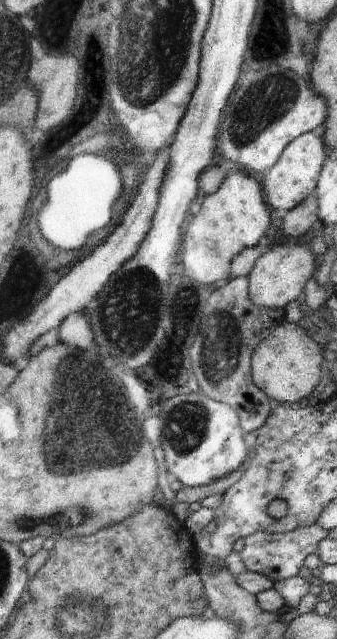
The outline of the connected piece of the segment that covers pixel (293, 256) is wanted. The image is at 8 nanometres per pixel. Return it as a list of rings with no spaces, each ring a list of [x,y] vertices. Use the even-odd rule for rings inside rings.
[[[297,241],[274,245],[256,260],[255,266],[247,276],[248,295],[255,306],[275,312],[275,306],[285,306],[301,294],[303,286],[313,277],[315,270],[315,256],[307,247],[311,246]]]

